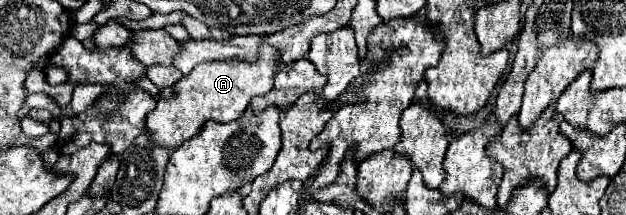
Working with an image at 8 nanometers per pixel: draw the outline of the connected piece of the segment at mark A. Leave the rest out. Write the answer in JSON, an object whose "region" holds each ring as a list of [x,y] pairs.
{"region":[[[260,46],[260,58],[254,64],[248,62],[204,62],[198,64],[188,76],[184,76],[176,86],[176,96],[170,100],[158,100],[158,106],[150,112],[146,120],[146,132],[150,140],[170,152],[180,148],[182,142],[198,136],[202,126],[208,120],[214,122],[232,122],[238,120],[248,108],[250,100],[256,96],[264,96],[272,88],[276,50],[272,46]]]}

